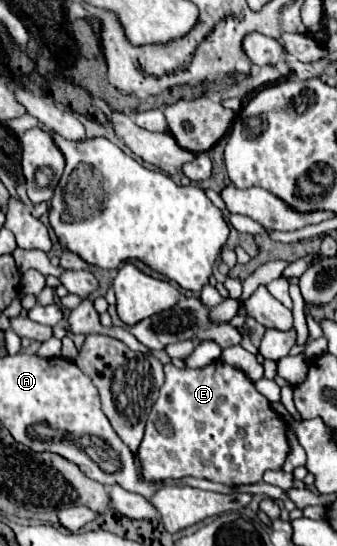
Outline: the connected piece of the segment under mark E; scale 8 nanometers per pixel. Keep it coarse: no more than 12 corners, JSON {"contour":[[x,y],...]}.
{"contour":[[164,366],[146,480],[256,484],[290,452],[254,382]]}

